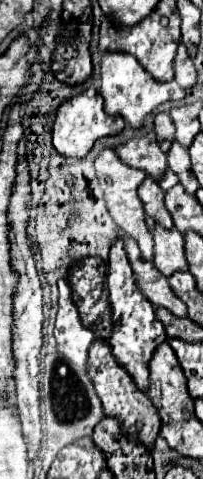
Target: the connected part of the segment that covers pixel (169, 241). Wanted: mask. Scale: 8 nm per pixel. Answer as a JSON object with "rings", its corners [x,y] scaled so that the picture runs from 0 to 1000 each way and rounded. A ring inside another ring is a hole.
{"rings":[[[714,453],[714,466],[754,491],[754,549],[813,574],[842,578],[872,566],[921,566],[911,545],[911,499],[872,478],[813,478],[764,466],[764,457]]]}

